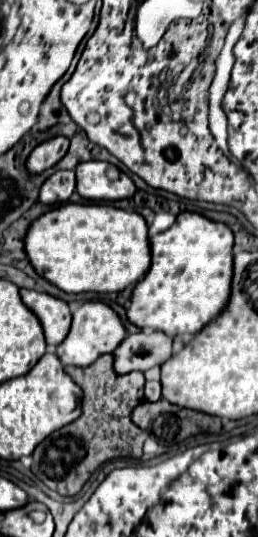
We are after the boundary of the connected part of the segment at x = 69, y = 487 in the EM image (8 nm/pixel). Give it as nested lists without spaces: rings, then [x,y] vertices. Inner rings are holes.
[[[112,354],[100,356],[90,366],[66,366],[64,372],[74,378],[82,388],[82,414],[68,426],[52,432],[44,442],[40,442],[32,454],[32,474],[42,480],[50,490],[62,496],[74,496],[82,490],[92,472],[112,458],[140,458],[142,444],[148,434],[134,426],[130,414],[134,406],[144,400],[144,374],[130,372],[124,376],[114,374]]]

